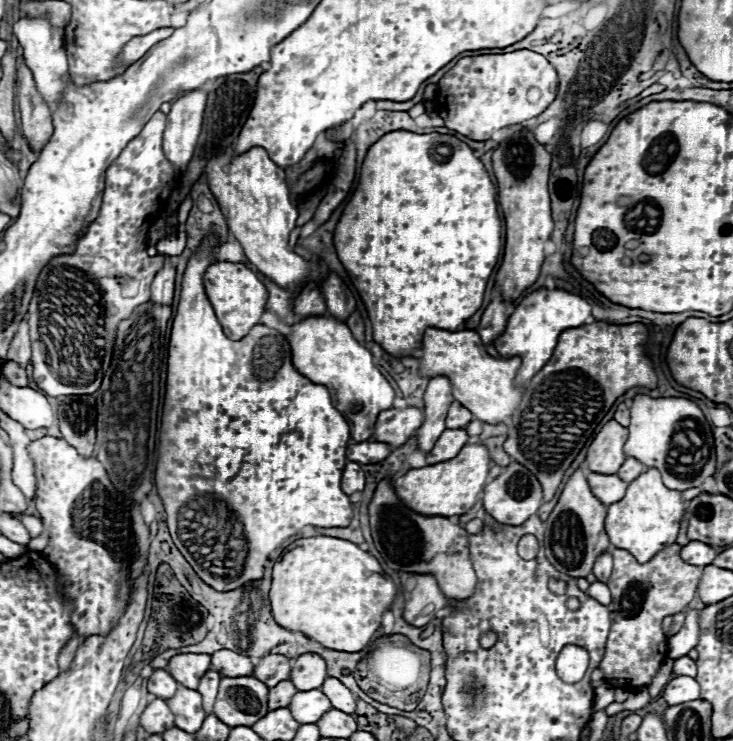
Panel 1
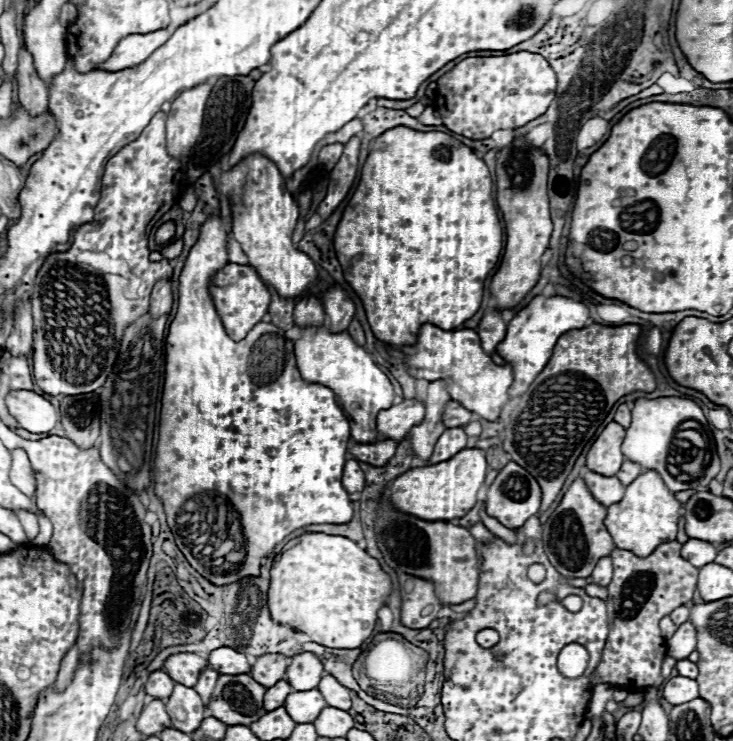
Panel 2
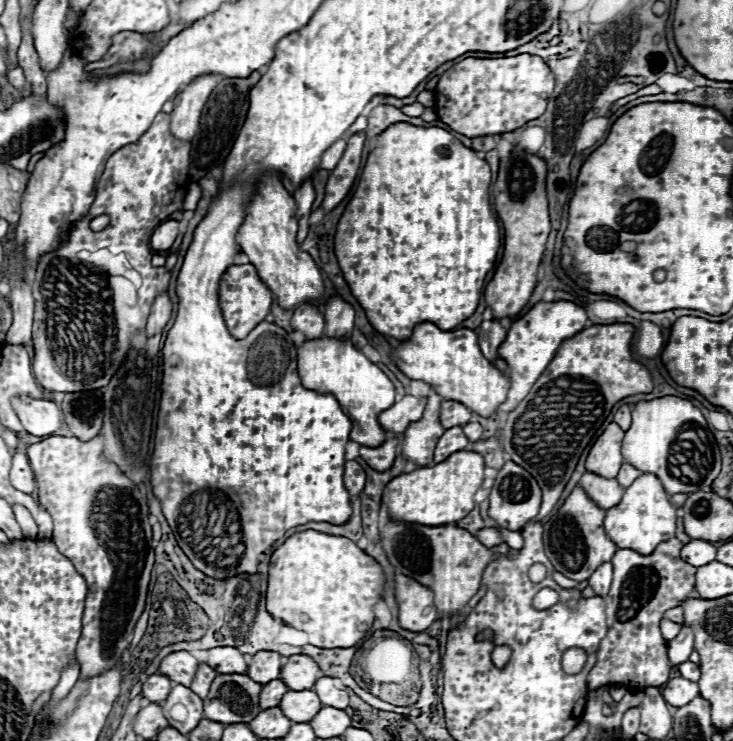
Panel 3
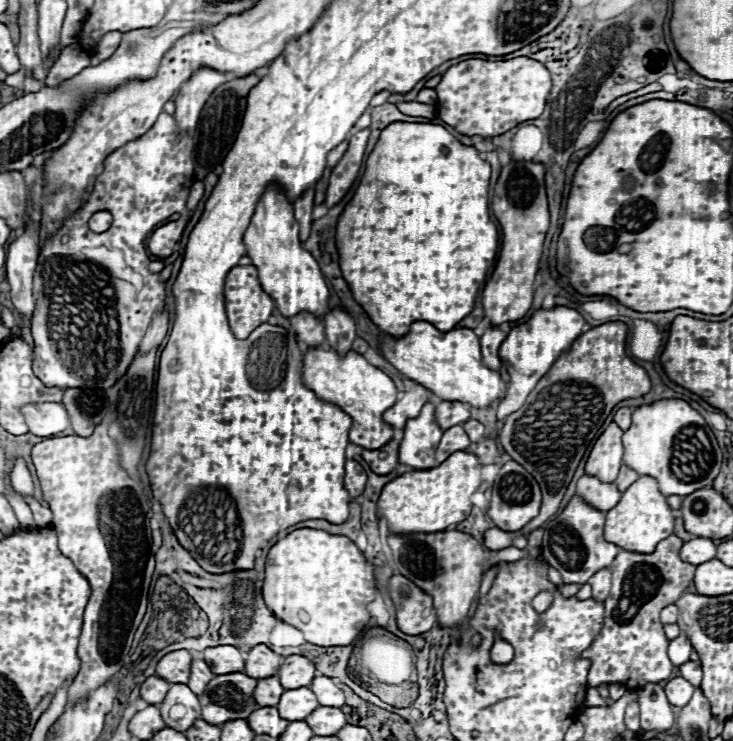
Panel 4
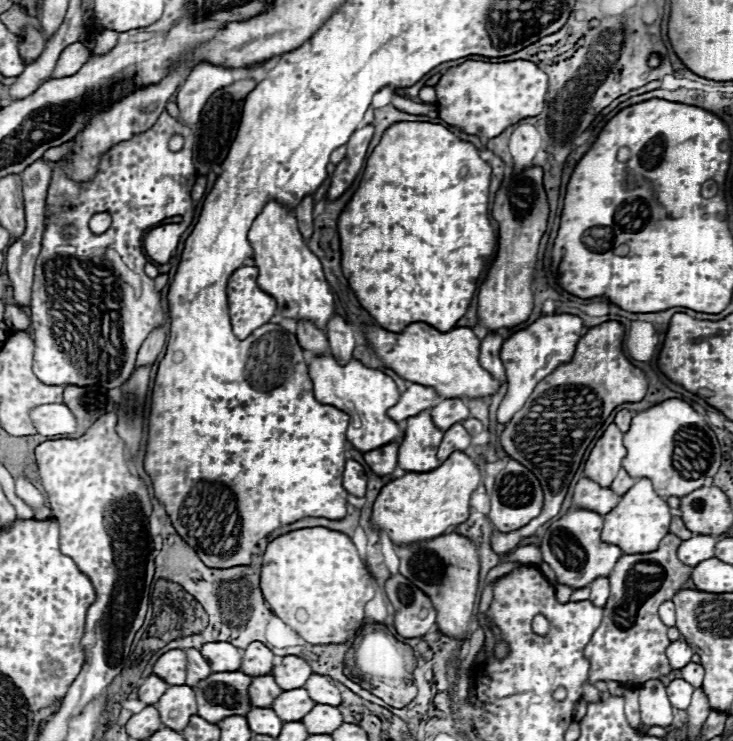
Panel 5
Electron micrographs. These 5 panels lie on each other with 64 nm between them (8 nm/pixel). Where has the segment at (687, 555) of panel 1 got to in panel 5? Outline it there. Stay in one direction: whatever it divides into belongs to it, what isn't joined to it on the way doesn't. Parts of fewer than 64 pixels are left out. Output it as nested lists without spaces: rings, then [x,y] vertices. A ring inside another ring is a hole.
[[[692,536],[680,544],[678,558],[688,566],[696,566],[708,558],[714,558],[714,546],[716,538],[712,536]]]

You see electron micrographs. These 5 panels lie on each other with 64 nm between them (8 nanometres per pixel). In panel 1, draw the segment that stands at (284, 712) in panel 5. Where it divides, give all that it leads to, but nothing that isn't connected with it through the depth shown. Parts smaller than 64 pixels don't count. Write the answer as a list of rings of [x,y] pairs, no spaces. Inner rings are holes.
[[[308,690],[294,694],[288,708],[292,710],[292,716],[300,720],[300,724],[316,724],[332,708],[332,704],[320,690]]]

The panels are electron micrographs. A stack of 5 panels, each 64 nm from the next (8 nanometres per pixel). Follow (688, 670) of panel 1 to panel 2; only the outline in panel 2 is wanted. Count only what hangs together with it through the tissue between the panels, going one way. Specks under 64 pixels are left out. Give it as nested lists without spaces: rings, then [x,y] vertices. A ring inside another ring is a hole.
[[[678,660],[676,670],[678,670],[680,676],[686,676],[686,678],[696,678],[698,676],[698,666],[690,660]]]

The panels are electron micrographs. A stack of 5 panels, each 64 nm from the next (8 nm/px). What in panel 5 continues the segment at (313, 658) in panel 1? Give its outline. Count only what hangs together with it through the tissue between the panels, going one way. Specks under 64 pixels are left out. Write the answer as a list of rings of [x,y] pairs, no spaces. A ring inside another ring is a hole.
[[[284,656],[282,662],[274,666],[272,676],[276,676],[276,682],[282,690],[294,690],[306,684],[306,680],[312,676],[312,668],[298,656]]]

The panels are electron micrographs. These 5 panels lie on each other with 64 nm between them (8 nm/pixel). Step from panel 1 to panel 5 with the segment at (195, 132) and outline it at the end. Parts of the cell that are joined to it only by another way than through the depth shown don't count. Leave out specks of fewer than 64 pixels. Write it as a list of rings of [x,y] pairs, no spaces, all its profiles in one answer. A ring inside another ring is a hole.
[[[198,64],[186,82],[178,90],[178,108],[180,108],[180,122],[190,126],[196,124],[206,100],[218,88],[224,88],[234,82],[232,68],[216,68],[214,64]]]

